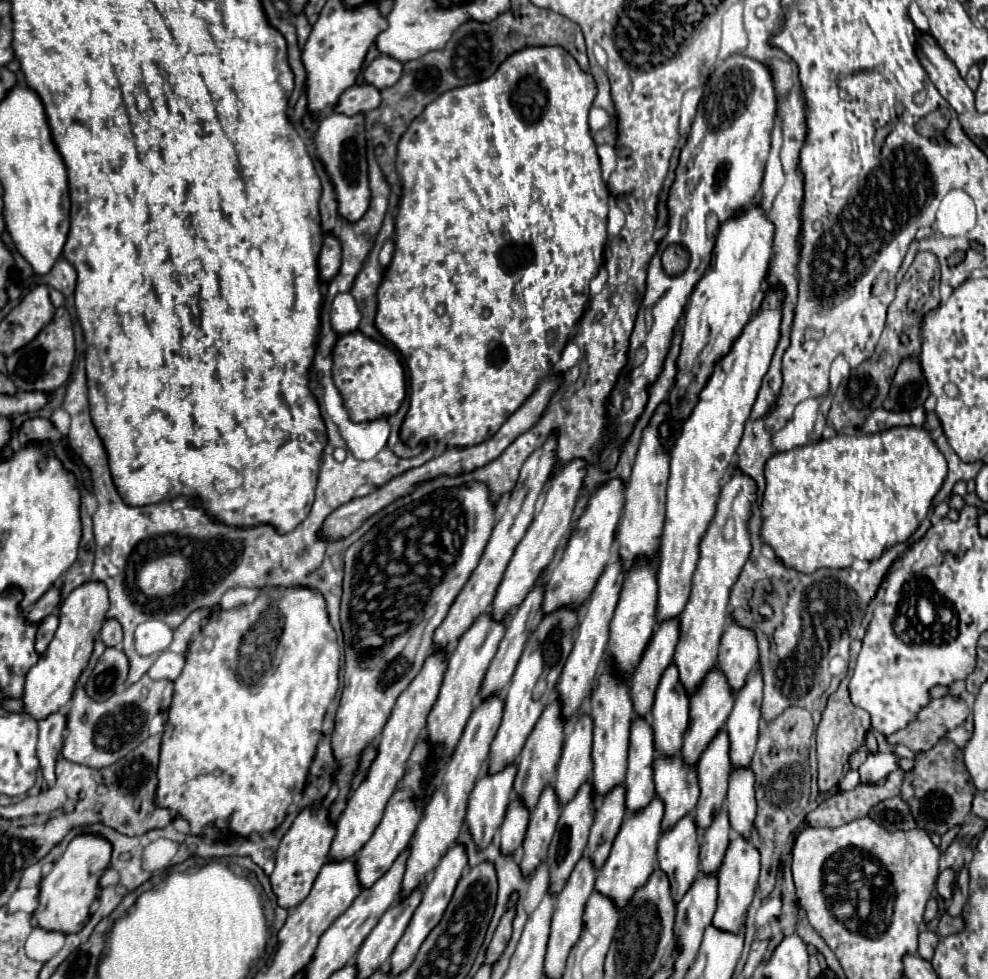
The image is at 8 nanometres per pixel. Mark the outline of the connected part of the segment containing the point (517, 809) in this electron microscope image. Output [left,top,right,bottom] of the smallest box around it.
[498,798,529,854]

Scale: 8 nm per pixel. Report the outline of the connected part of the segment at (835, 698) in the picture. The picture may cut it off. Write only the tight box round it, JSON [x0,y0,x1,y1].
[817,676,871,794]

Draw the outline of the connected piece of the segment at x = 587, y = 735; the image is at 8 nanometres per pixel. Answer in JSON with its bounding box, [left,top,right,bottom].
[553,714,593,806]

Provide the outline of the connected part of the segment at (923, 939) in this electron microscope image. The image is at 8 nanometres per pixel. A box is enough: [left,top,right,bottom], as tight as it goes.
[917,930,939,960]

